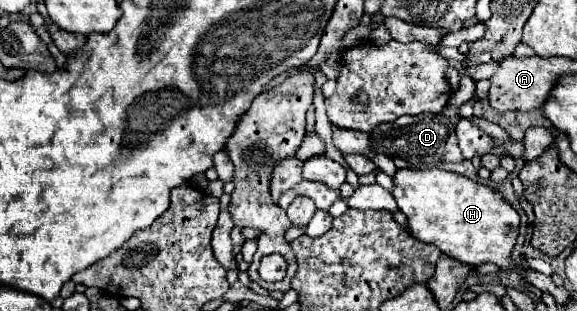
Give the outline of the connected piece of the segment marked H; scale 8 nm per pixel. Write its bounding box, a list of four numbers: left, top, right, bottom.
[392,167,520,269]

